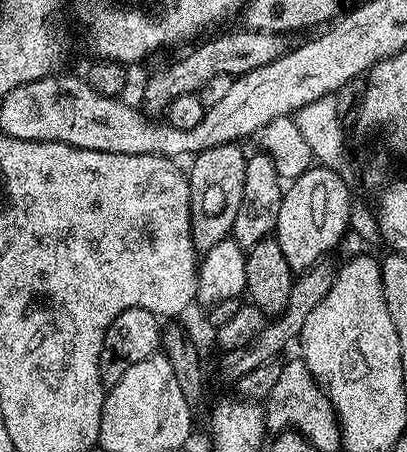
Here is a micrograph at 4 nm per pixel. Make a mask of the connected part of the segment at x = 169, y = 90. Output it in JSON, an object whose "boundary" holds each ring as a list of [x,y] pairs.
{"boundary":[[[242,29],[243,31],[229,31],[215,37],[187,55],[179,58],[176,63],[168,65],[164,71],[151,75],[143,87],[143,103],[141,107],[148,116],[158,116],[177,97],[190,95],[196,89],[203,87],[213,77],[234,72],[236,69],[250,69],[260,67],[275,60],[282,54],[285,44],[280,34],[272,32]]]}

